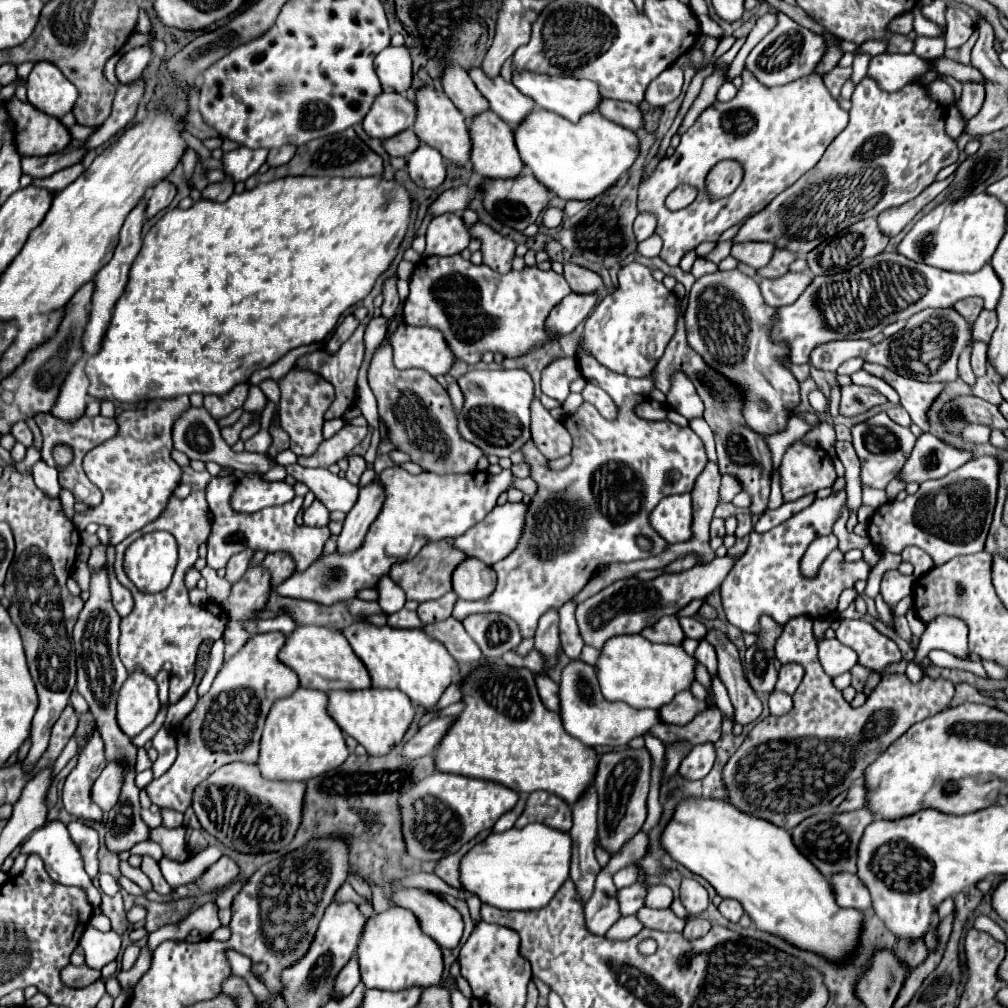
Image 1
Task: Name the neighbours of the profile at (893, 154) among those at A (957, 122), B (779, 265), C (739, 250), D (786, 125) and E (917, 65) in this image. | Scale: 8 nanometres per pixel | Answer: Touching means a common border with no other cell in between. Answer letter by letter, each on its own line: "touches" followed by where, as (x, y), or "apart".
A: touches (944, 127)
B: touches (788, 249)
C: touches (756, 241)
D: touches (807, 170)
E: touches (889, 91)

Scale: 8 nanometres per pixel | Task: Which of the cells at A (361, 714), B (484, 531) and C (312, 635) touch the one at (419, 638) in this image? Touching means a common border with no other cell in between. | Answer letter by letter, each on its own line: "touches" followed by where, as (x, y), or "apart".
A: touches (395, 689)
B: apart
C: touches (357, 656)

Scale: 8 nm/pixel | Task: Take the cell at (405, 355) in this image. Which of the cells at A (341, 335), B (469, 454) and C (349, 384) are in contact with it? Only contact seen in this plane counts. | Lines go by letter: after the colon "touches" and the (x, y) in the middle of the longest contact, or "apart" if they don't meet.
A: apart
B: touches (407, 368)
C: apart

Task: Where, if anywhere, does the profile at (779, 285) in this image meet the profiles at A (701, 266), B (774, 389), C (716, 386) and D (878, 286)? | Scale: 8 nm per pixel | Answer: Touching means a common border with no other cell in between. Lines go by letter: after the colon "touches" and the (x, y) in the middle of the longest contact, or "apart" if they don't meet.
A: apart
B: touches (763, 296)
C: apart
D: touches (798, 297)

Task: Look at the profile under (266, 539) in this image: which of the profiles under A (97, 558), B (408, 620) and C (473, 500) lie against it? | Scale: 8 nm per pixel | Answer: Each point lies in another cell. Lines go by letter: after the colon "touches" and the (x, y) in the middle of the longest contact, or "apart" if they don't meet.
A: apart
B: apart
C: touches (308, 565)

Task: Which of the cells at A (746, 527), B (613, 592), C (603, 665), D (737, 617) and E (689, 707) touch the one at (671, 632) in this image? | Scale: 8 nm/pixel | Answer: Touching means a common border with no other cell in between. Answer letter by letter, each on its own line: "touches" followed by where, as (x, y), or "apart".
A: apart
B: touches (656, 621)
C: touches (659, 642)
D: apart
E: apart

